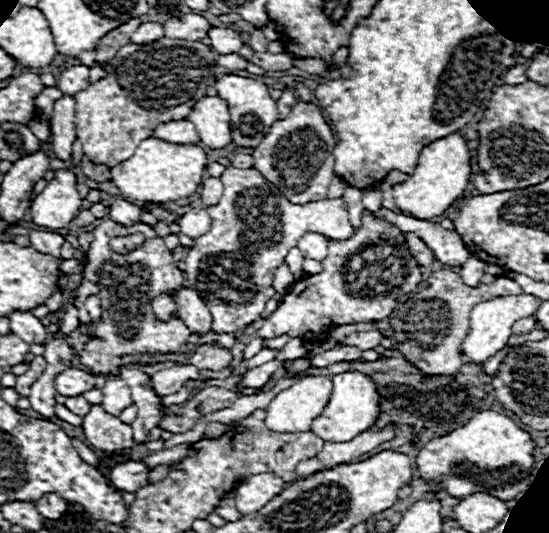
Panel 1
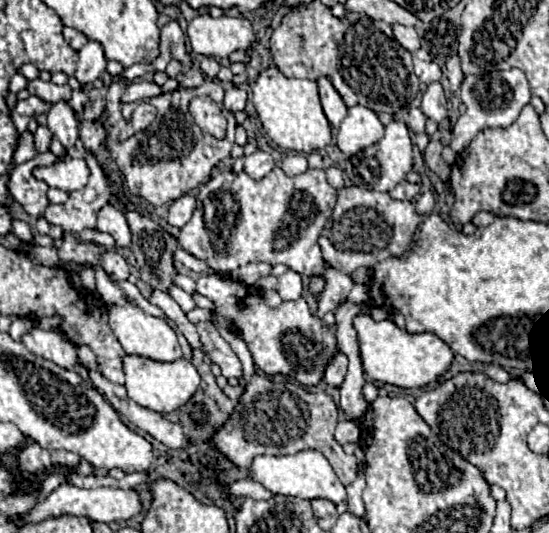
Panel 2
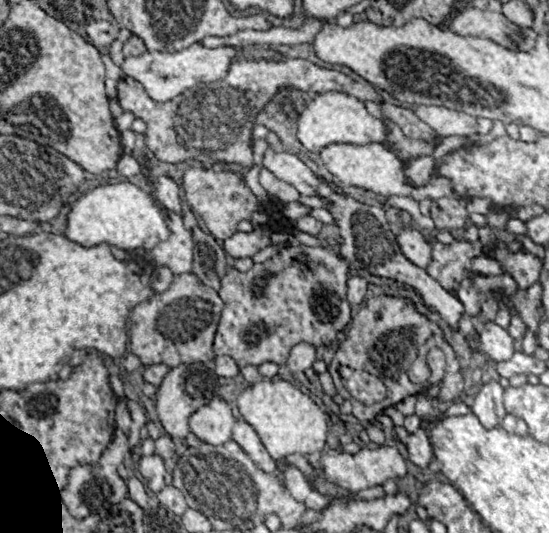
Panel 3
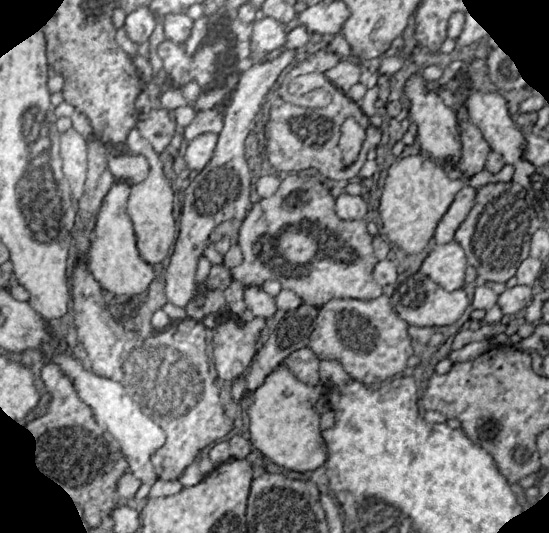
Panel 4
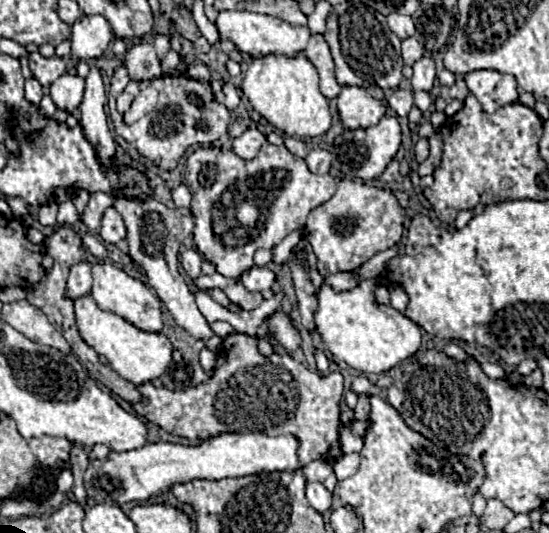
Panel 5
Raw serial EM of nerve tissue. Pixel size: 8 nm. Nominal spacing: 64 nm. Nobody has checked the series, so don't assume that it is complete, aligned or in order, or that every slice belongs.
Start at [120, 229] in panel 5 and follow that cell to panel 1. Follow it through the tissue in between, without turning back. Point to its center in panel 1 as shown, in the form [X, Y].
[167, 381]

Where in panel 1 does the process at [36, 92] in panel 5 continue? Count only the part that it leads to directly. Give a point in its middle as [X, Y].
[80, 405]

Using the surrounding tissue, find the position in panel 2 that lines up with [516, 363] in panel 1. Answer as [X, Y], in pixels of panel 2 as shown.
[283, 516]

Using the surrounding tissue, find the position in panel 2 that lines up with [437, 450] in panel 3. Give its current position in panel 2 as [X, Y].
[155, 34]

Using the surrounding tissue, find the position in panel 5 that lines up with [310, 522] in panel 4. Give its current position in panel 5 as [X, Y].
[461, 381]

